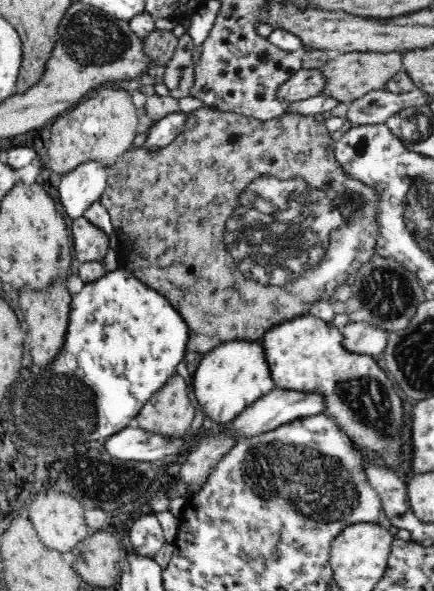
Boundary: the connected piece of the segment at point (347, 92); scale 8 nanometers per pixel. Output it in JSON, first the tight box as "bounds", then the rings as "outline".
{"bounds":[321,52,404,102],"outline":[[[344,52],[329,59],[321,68],[325,75],[325,92],[337,97],[339,102],[355,100],[372,90],[384,89],[388,80],[404,70],[403,54],[391,52]]]}

